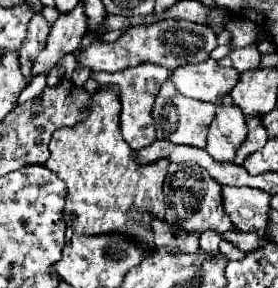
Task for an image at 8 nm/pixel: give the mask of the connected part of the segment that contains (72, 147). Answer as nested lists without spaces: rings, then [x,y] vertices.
[[[103,86],[99,88],[87,106],[85,120],[77,122],[71,128],[59,128],[55,130],[49,150],[51,156],[45,162],[49,170],[53,170],[67,186],[67,200],[65,200],[65,220],[73,228],[75,234],[103,234],[103,232],[123,232],[133,238],[147,238],[147,242],[153,242],[149,234],[149,218],[151,214],[157,214],[159,218],[165,216],[165,198],[163,198],[163,180],[167,176],[169,160],[161,158],[151,164],[139,164],[135,160],[135,150],[127,146],[127,142],[121,136],[119,130],[119,86]]]

